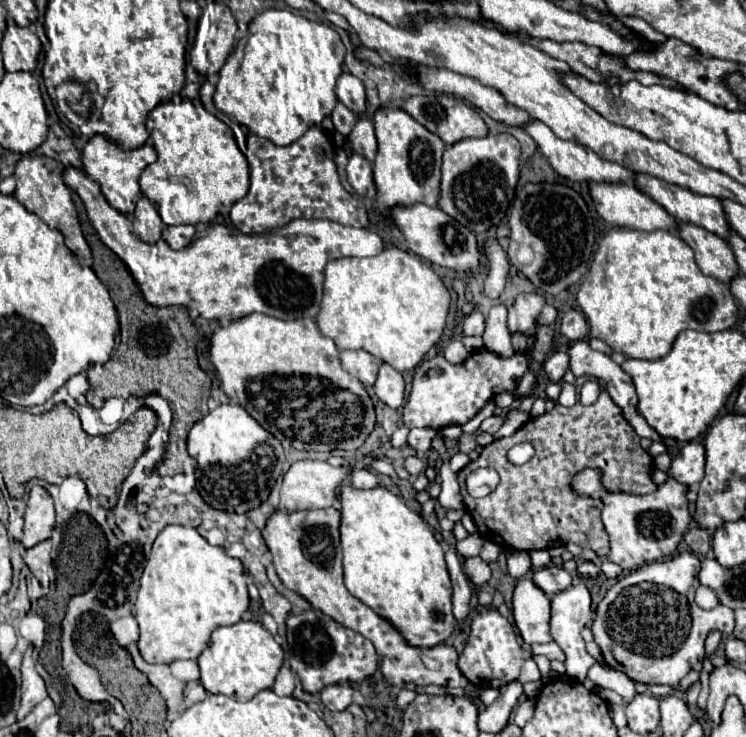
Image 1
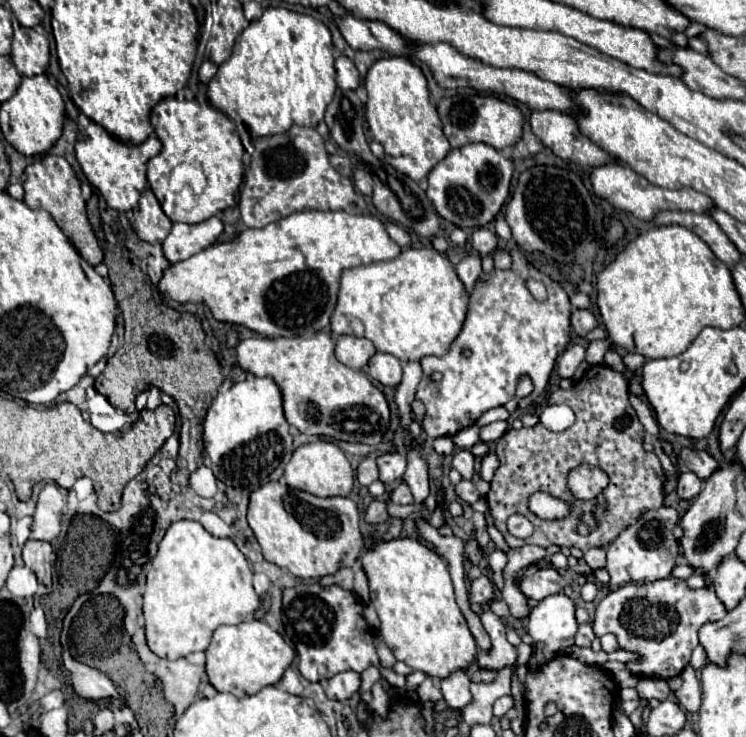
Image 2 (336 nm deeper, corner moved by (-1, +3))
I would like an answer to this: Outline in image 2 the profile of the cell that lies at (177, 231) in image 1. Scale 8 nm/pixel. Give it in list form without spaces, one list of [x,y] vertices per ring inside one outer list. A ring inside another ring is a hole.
[[[209,218],[199,224],[173,224],[173,230],[163,240],[165,258],[171,264],[187,260],[199,250],[211,246],[221,232],[223,232],[223,224],[219,218]]]

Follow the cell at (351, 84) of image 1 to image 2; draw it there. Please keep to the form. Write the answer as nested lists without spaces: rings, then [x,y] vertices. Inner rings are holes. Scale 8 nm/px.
[[[339,56],[335,60],[335,70],[337,70],[337,86],[339,88],[343,88],[343,90],[359,88],[359,72],[347,56]]]

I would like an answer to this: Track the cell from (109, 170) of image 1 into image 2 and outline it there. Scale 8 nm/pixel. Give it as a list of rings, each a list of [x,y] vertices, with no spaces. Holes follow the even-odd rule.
[[[91,122],[87,128],[79,130],[77,144],[75,144],[77,162],[83,170],[83,174],[101,192],[107,206],[113,210],[119,210],[119,212],[127,212],[137,206],[139,196],[141,196],[143,188],[147,186],[145,164],[149,158],[157,156],[159,150],[161,150],[161,142],[155,134],[151,134],[151,138],[147,138],[143,144],[135,146],[135,144],[125,144],[125,142],[117,140],[115,136],[107,134],[95,122]]]

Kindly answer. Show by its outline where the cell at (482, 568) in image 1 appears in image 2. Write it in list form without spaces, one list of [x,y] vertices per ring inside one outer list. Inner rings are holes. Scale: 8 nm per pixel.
[[[479,576],[471,582],[469,588],[469,600],[471,602],[479,602],[479,604],[487,604],[493,600],[493,584],[489,582],[487,576]]]

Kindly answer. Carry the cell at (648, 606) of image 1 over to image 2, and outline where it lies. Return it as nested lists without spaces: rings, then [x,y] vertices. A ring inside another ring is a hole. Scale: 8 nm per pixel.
[[[661,578],[661,580],[655,580],[655,582],[643,582],[643,584],[631,582],[631,584],[621,586],[615,592],[609,592],[599,602],[591,626],[593,626],[595,636],[615,634],[621,650],[629,650],[629,652],[637,654],[637,660],[627,662],[627,668],[629,668],[631,674],[635,674],[639,678],[669,680],[669,678],[679,676],[683,672],[683,668],[689,664],[691,652],[699,644],[699,640],[697,640],[699,628],[703,624],[707,624],[707,622],[721,620],[725,614],[727,614],[727,608],[723,606],[723,602],[717,598],[717,594],[711,588],[693,590],[693,588],[687,586],[687,580],[681,580],[681,578]]]

